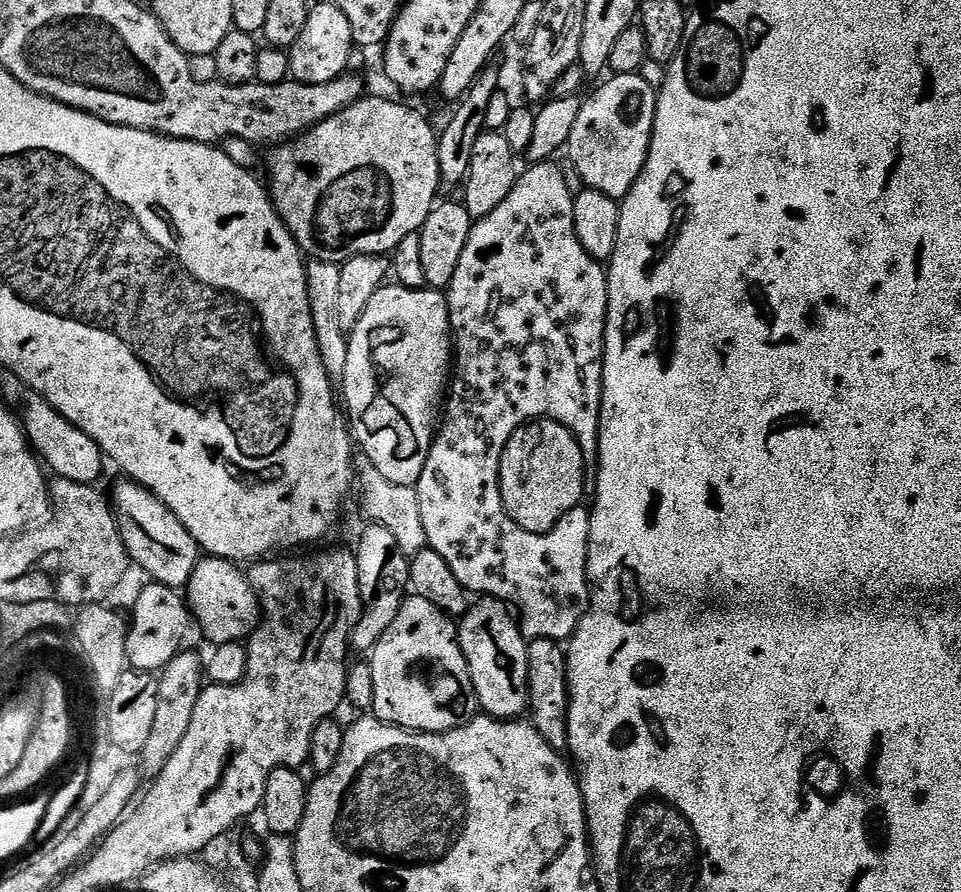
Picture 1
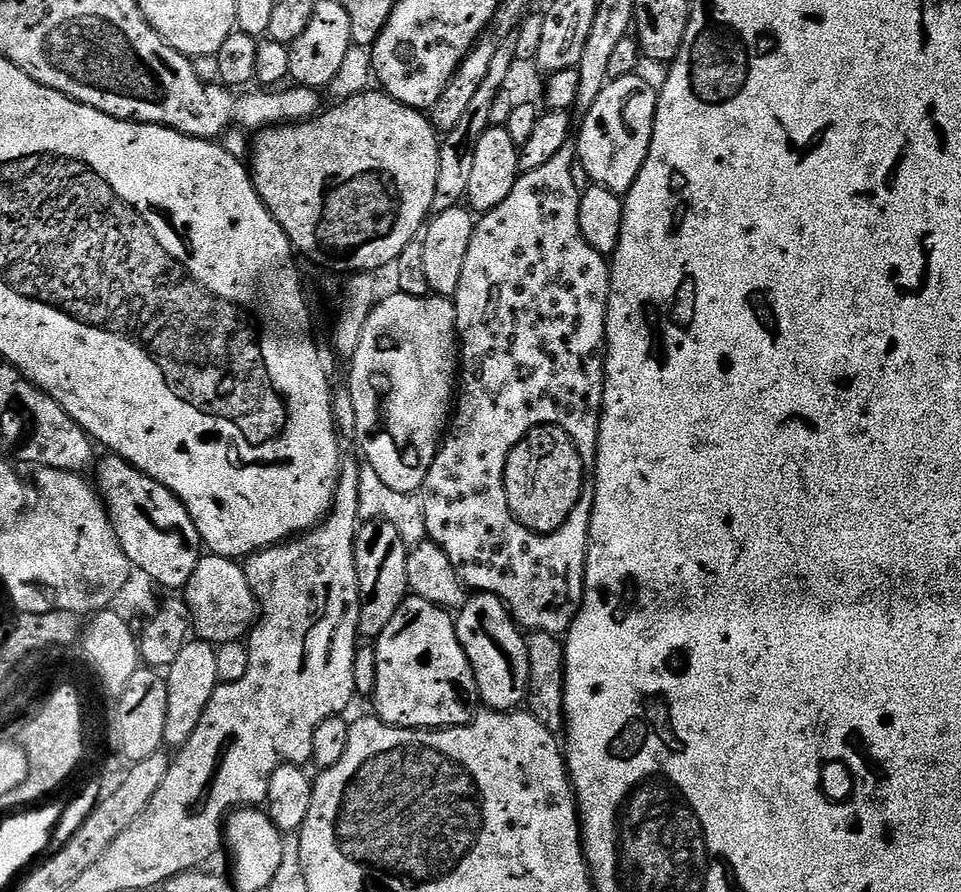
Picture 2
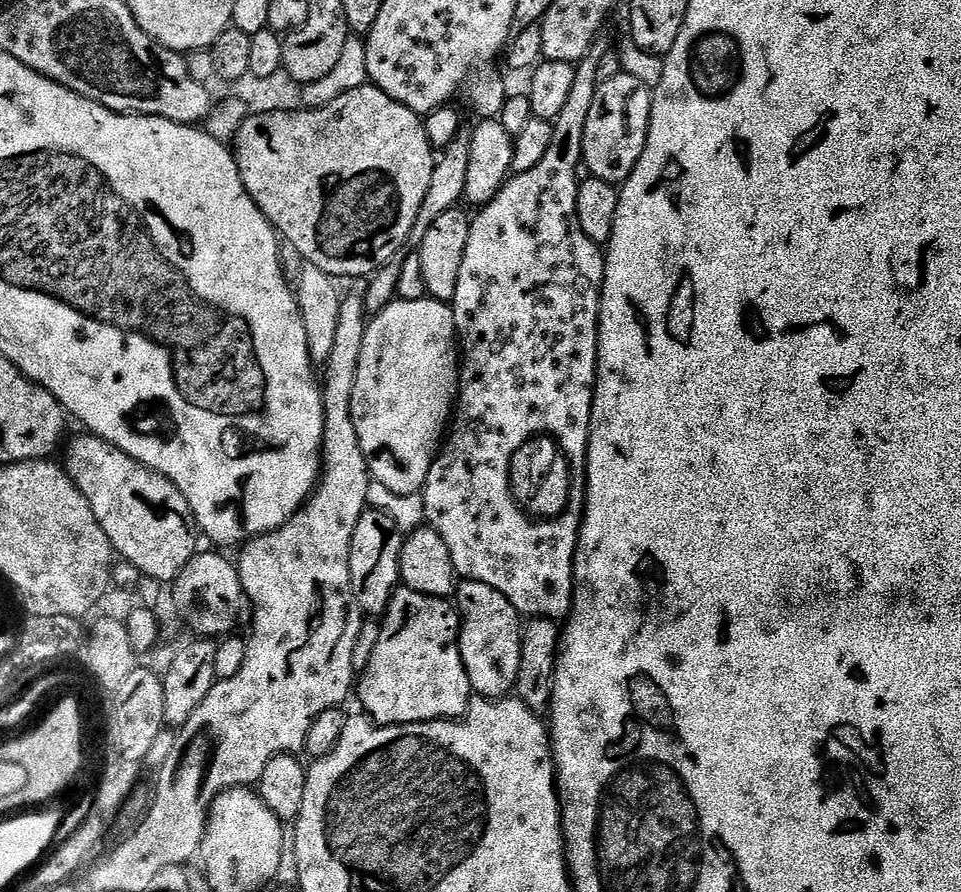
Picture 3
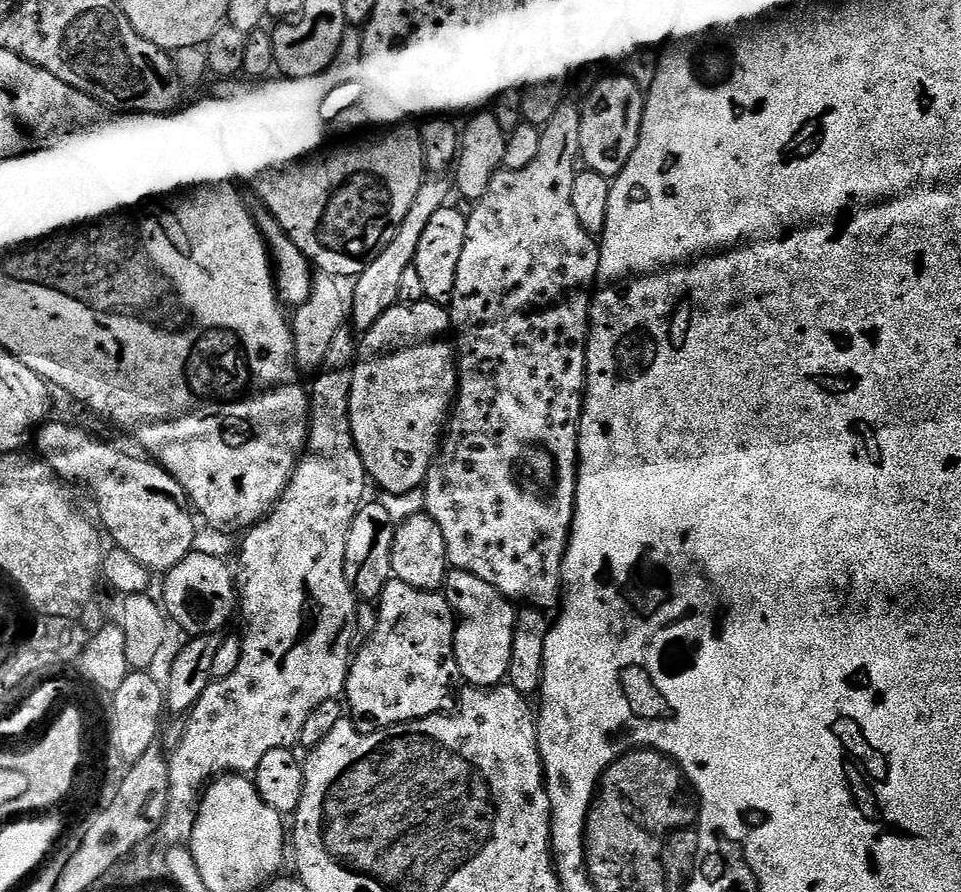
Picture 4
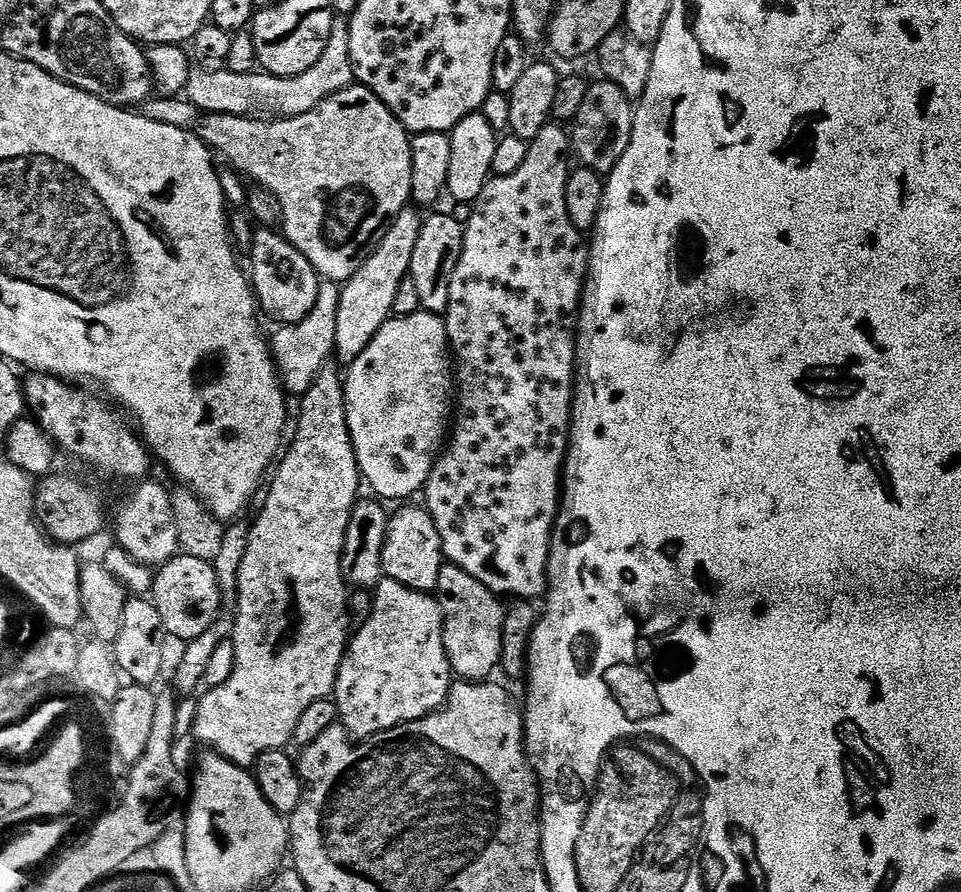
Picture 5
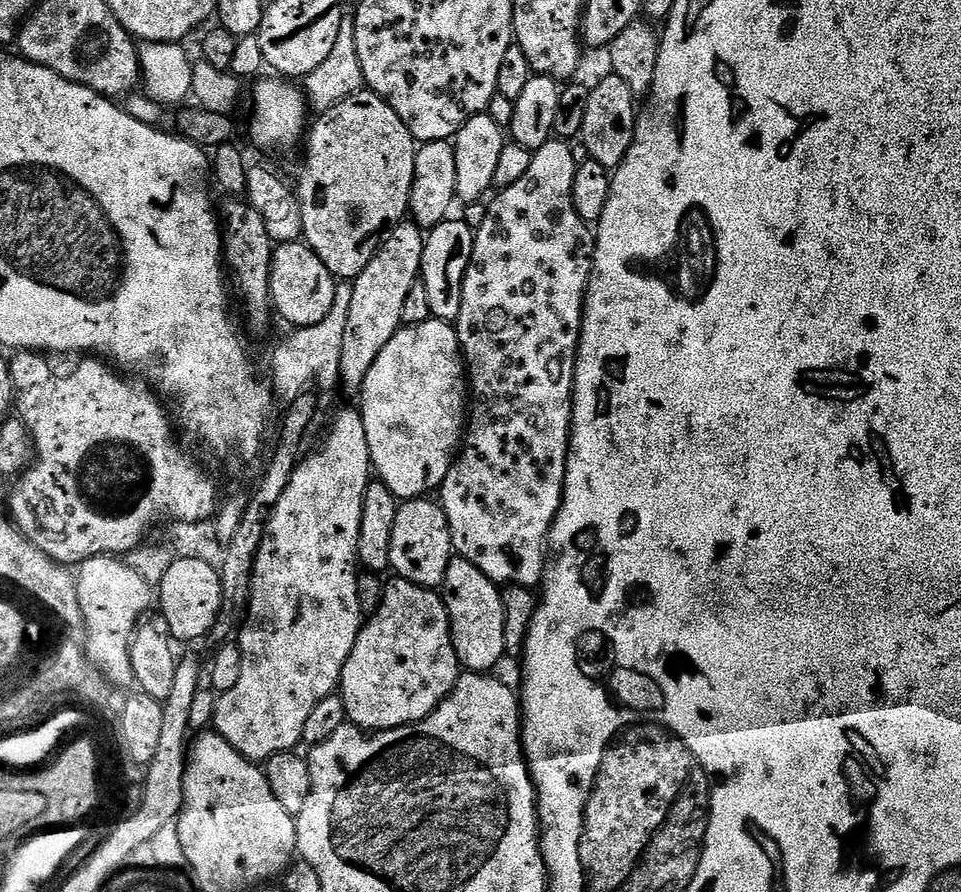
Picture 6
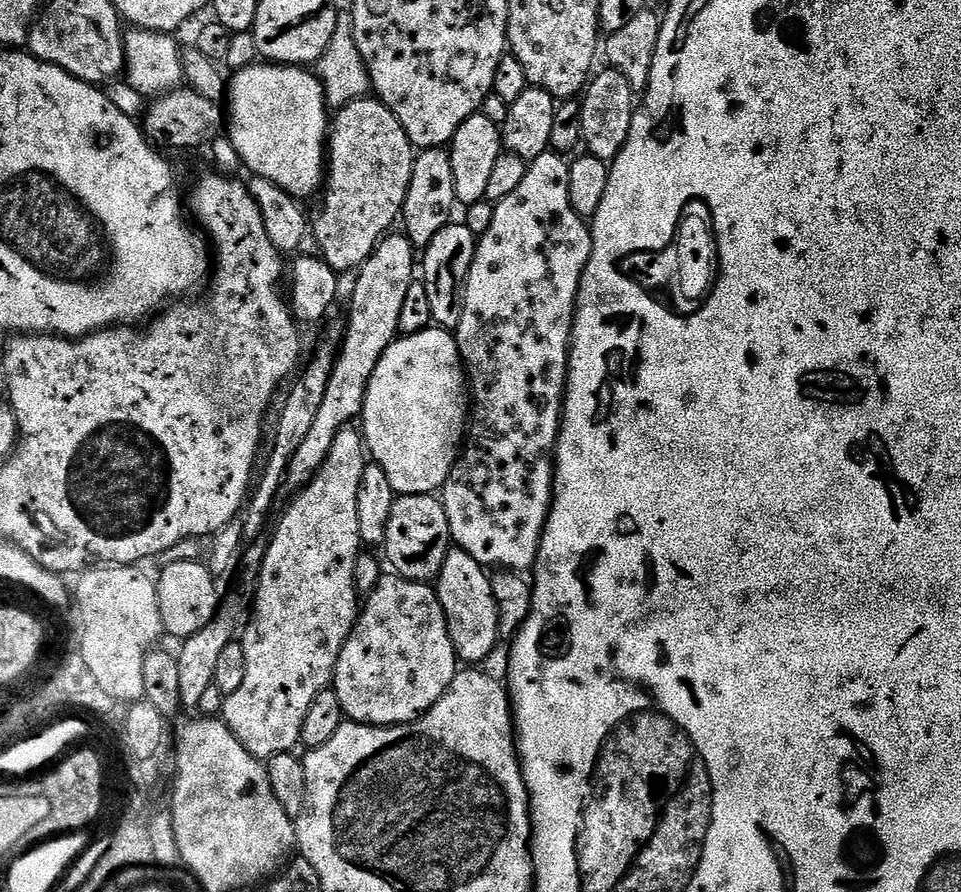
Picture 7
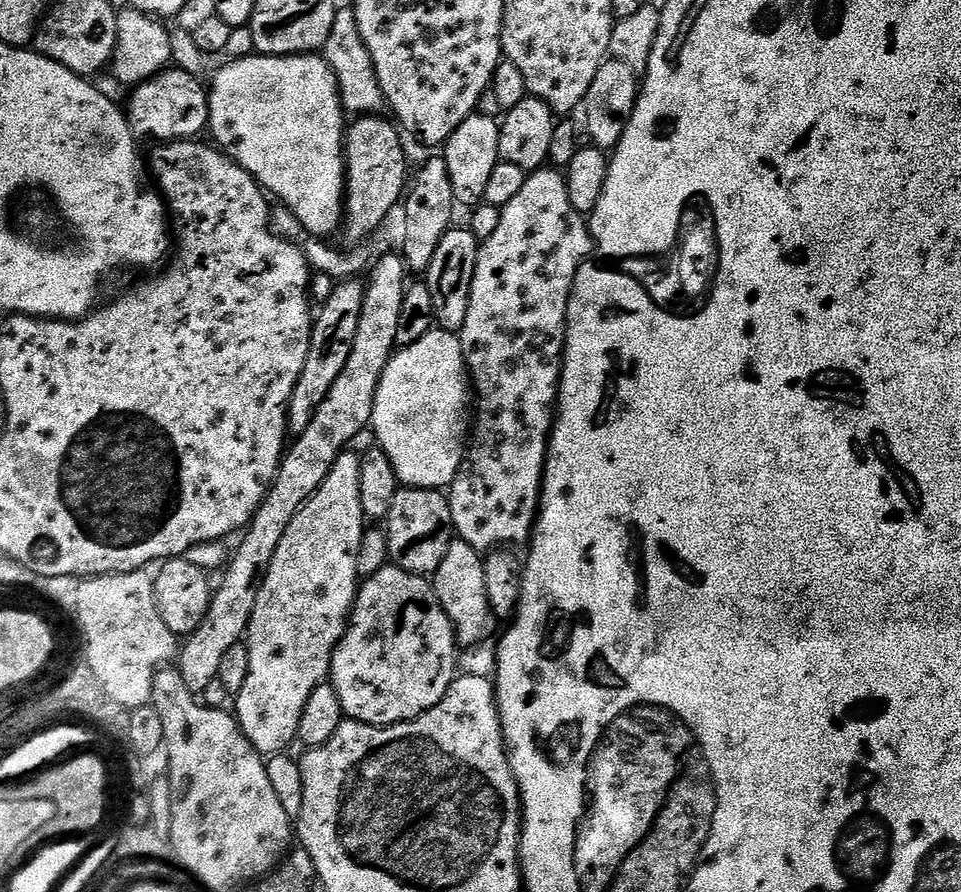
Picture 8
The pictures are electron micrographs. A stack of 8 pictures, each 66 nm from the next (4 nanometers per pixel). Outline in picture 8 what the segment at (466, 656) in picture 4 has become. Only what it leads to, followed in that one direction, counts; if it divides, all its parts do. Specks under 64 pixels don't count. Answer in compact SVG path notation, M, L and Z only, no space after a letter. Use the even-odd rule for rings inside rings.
M453 539L442 564L430 576L432 589L436 591L442 610L446 610L446 618L450 618L452 629L456 632L456 642L461 649L473 648L490 636L488 627L494 624L490 602L487 601L483 564L485 557L474 546L464 540Z

